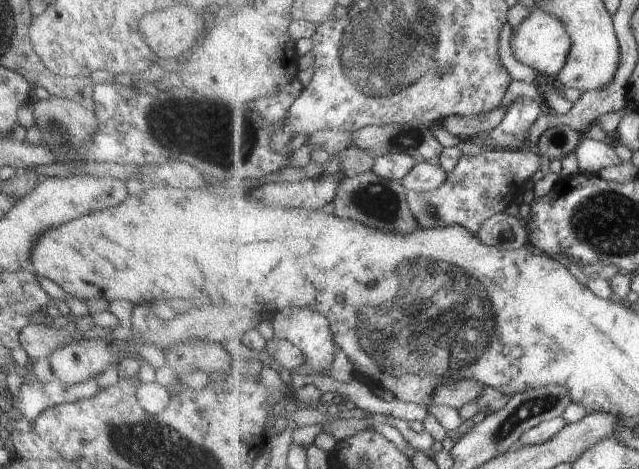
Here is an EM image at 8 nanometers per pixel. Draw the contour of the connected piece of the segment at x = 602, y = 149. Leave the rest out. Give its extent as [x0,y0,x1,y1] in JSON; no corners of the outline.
[574,138,622,175]

